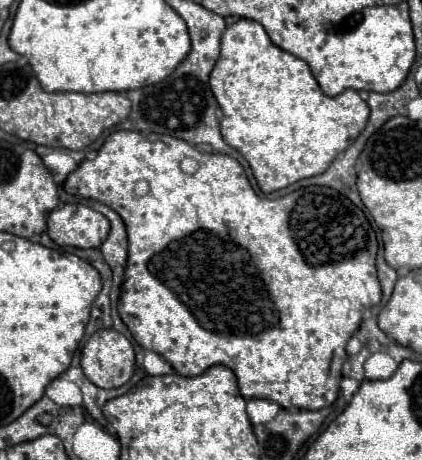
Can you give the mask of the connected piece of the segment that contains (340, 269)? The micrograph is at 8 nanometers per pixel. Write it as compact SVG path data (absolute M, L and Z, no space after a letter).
M117 130L97 152L95 160L83 160L77 170L73 170L65 180L65 192L81 198L93 198L109 208L113 208L127 226L129 236L129 260L125 268L125 282L119 300L119 316L131 330L133 338L145 350L157 352L165 358L177 374L181 376L199 376L209 366L223 364L231 368L237 376L238 388L245 400L265 398L273 400L283 408L305 408L319 410L331 406L339 394L341 366L347 360L345 346L353 332L359 328L363 312L381 302L381 286L375 270L377 256L377 238L365 214L343 194L327 186L309 186L295 190L287 196L269 200L259 198L251 188L243 166L227 154L207 154L189 146L185 140L173 138L167 134L141 134L133 130Z

